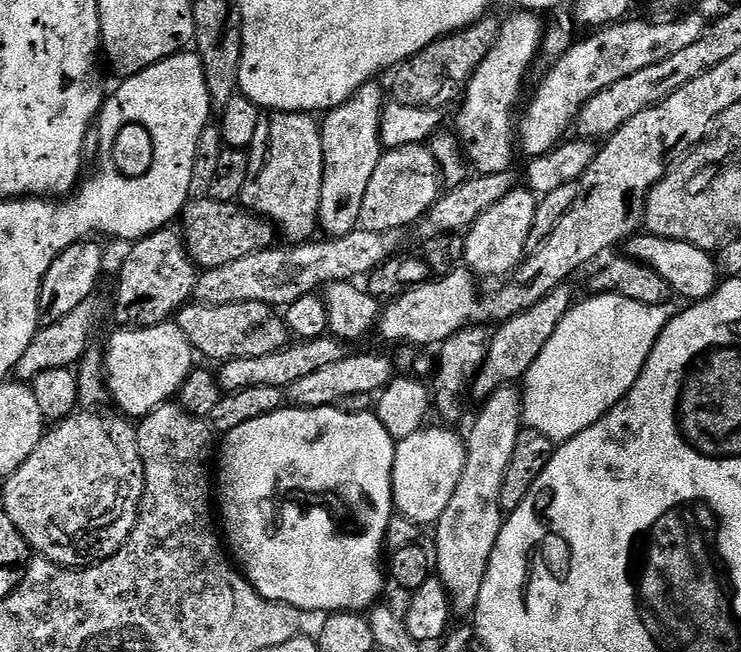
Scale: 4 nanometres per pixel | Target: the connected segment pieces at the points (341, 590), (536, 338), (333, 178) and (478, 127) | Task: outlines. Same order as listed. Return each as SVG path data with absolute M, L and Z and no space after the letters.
M285 406L279 412L271 412L262 418L242 422L238 430L230 430L223 437L224 445L218 448L220 473L214 476L218 485L218 516L224 519L222 532L227 547L256 593L279 604L289 604L300 609L301 613L320 612L359 612L372 608L385 595L386 572L380 569L380 555L384 552L384 539L388 536L388 527L394 517L392 502L392 471L397 441L382 426L382 422L371 411L344 412L338 406L330 408L298 408Z
M561 286L552 291L549 296L542 298L540 302L534 306L530 306L528 310L522 314L518 314L514 318L503 321L499 325L497 332L491 333L488 342L488 353L484 359L484 365L480 368L480 373L476 375L475 380L470 385L470 396L479 402L487 401L488 397L497 395L507 384L523 381L527 376L530 366L534 366L534 362L538 358L538 354L542 354L542 350L546 346L546 342L550 342L550 338L554 334L554 330L558 326L558 322L562 322L562 318L573 307L571 287Z
M379 83L363 84L345 104L331 109L323 117L319 125L320 147L324 157L324 173L320 183L320 218L319 227L328 238L345 236L355 232L362 214L362 198L366 198L366 186L370 186L370 177L374 174L374 166L378 166L382 155L380 142L380 113L384 111L386 92L379 88Z
M523 10L515 11L508 20L505 19L500 26L499 38L463 89L455 131L464 154L466 152L479 175L492 176L510 170L514 152L511 118L528 70L543 47L541 20L537 13Z

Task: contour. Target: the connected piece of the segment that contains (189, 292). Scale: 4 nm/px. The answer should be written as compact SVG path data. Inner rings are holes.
M161 230L135 241L120 268L120 281L116 284L116 320L124 328L149 328L171 321L193 299L198 269L188 255L179 231Z

